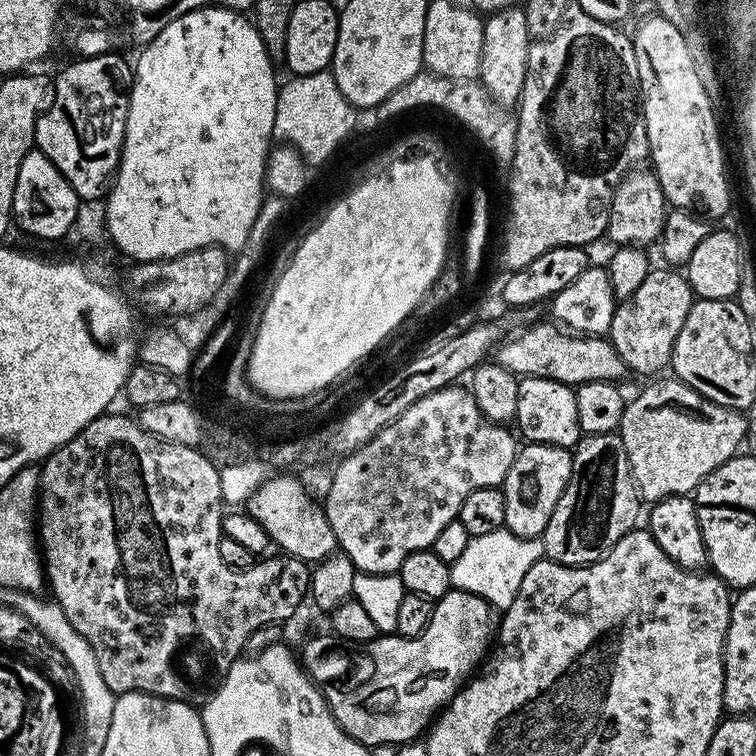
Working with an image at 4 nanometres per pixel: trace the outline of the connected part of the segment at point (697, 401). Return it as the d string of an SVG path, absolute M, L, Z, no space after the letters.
M668 378L665 384L652 384L645 392L640 392L636 397L629 399L624 406L624 413L622 414L622 422L620 423L618 434L622 438L622 446L626 450L626 458L630 462L630 470L632 477L636 483L636 489L640 491L640 499L644 502L655 502L657 500L665 500L667 496L686 496L695 493L698 485L702 483L718 466L722 466L733 456L741 451L742 445L746 440L746 433L748 430L748 421L737 409L723 408L710 400L705 400L704 397L699 396L695 390L690 386L686 386L678 379Z

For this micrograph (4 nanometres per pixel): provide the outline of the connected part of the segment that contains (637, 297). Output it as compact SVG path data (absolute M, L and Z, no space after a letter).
M660 266L657 272L656 269L649 271L642 286L634 290L631 298L617 303L610 342L622 358L625 369L632 371L633 368L640 376L652 376L671 365L674 342L678 342L686 314L690 314L694 299L692 287L681 273L679 276L676 272L679 271L664 266Z

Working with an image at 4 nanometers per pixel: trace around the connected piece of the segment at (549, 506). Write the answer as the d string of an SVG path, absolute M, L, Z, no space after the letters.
M525 443L517 451L502 485L506 502L504 527L524 540L543 537L550 522L550 514L554 514L554 506L558 506L558 500L570 482L571 473L572 452L569 449L549 444Z

